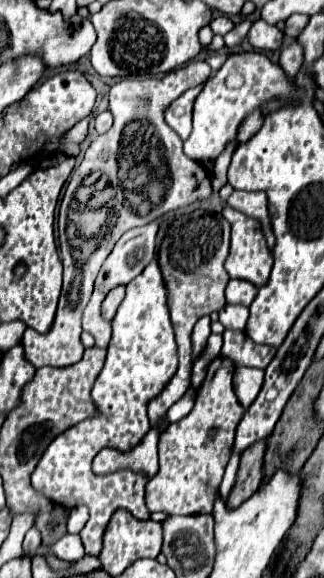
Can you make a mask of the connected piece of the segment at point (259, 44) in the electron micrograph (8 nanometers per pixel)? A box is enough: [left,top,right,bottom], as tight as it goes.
[247,20,283,50]

